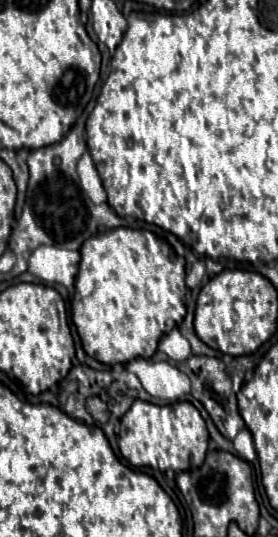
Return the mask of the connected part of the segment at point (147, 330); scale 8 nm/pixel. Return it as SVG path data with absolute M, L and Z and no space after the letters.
M114 228L90 236L80 248L80 268L72 296L72 322L84 350L104 364L150 358L160 336L180 326L186 314L184 264L184 258L150 230Z

